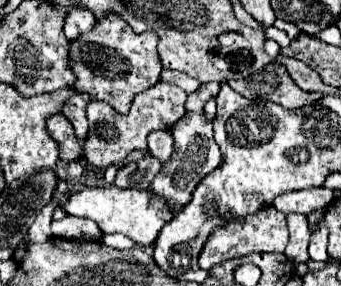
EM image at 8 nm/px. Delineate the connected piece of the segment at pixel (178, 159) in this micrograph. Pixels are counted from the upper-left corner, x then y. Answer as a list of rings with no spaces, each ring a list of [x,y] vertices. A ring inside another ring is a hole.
[[[204,111],[200,113],[186,113],[184,117],[180,117],[174,127],[172,127],[172,135],[174,135],[174,153],[172,157],[164,163],[162,171],[154,177],[152,181],[152,191],[168,197],[170,205],[174,207],[176,203],[186,205],[190,201],[190,193],[194,191],[194,187],[198,185],[198,181],[214,171],[220,165],[220,147],[214,141],[214,127],[212,127],[214,119],[206,119]]]

